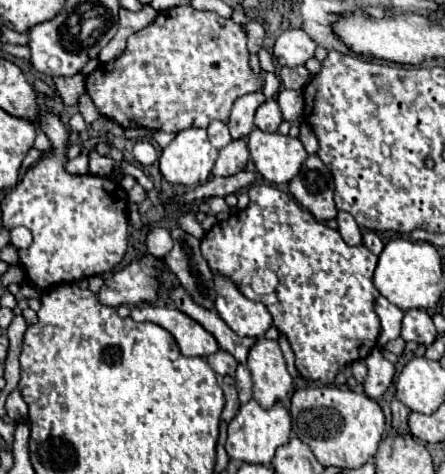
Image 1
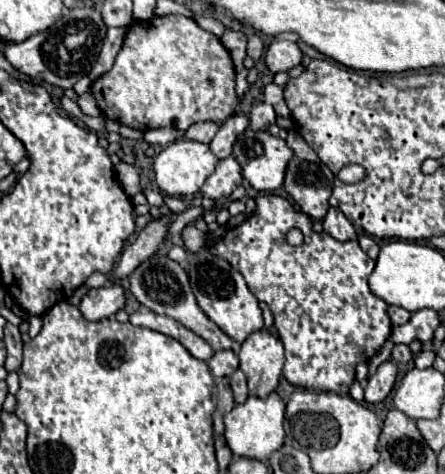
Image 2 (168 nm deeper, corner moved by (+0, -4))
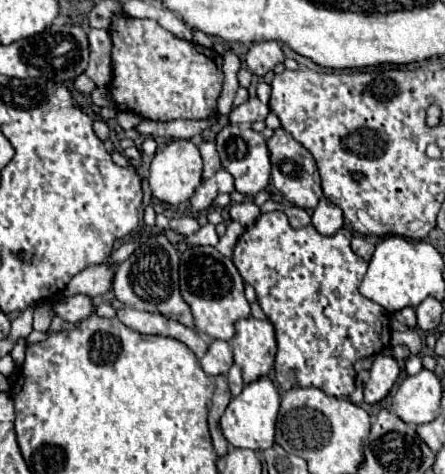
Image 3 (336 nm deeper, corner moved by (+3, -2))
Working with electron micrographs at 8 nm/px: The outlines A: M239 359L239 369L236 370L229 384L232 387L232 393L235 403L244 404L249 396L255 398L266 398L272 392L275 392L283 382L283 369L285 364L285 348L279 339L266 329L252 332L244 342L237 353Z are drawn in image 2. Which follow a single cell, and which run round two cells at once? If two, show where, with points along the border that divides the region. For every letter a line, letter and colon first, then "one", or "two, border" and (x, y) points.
A: two, border (238, 369), (245, 375), (249, 395)

